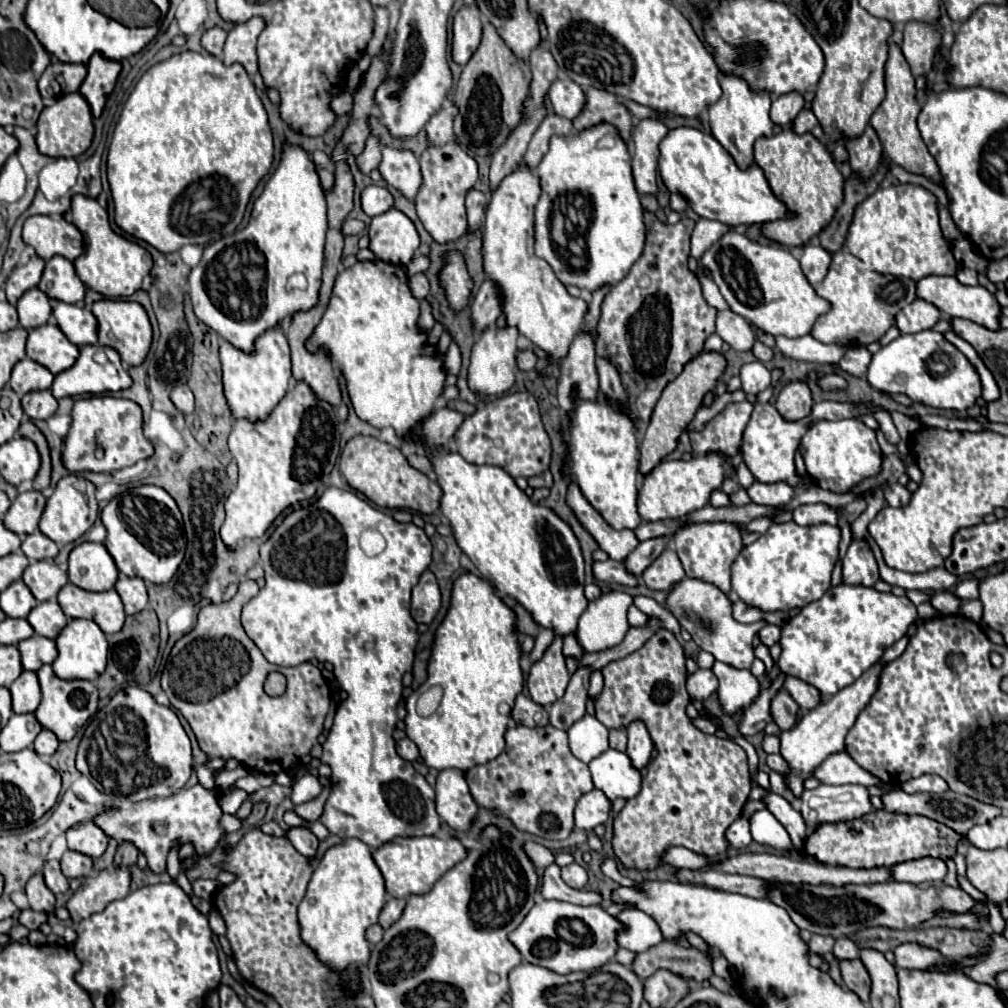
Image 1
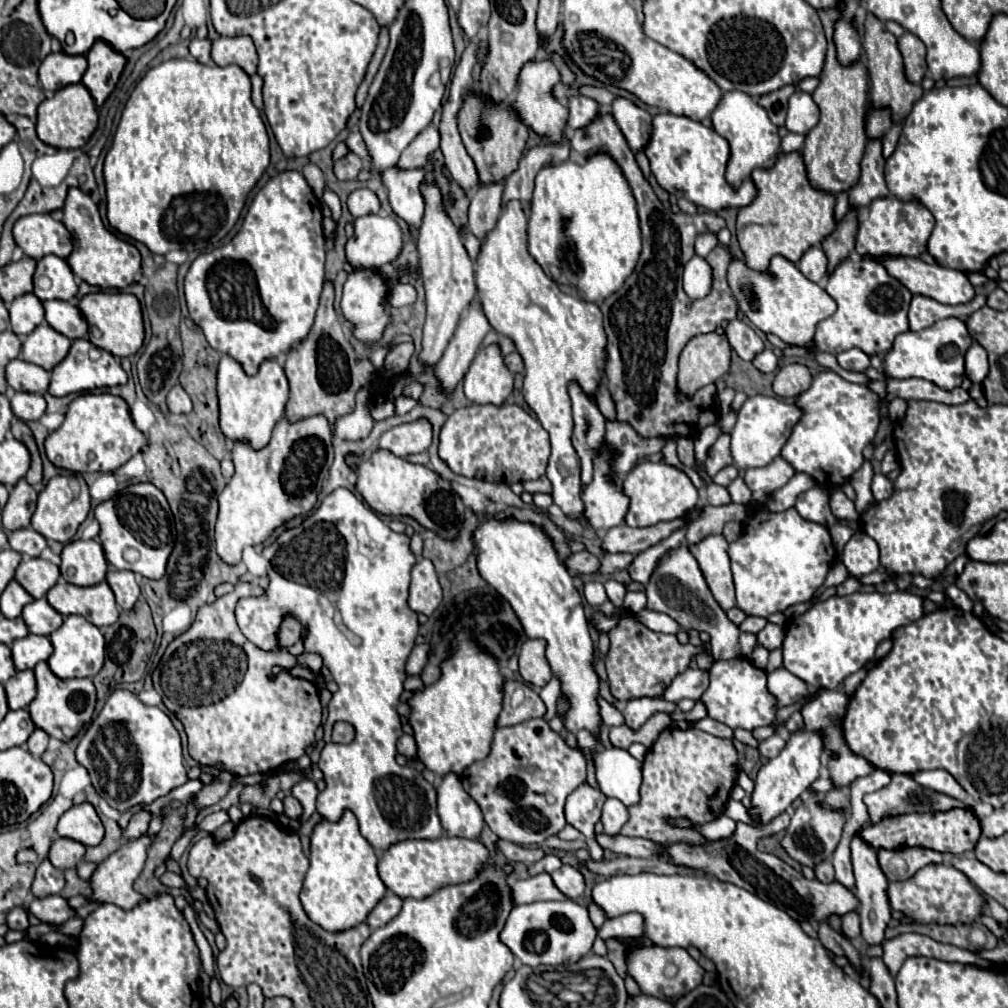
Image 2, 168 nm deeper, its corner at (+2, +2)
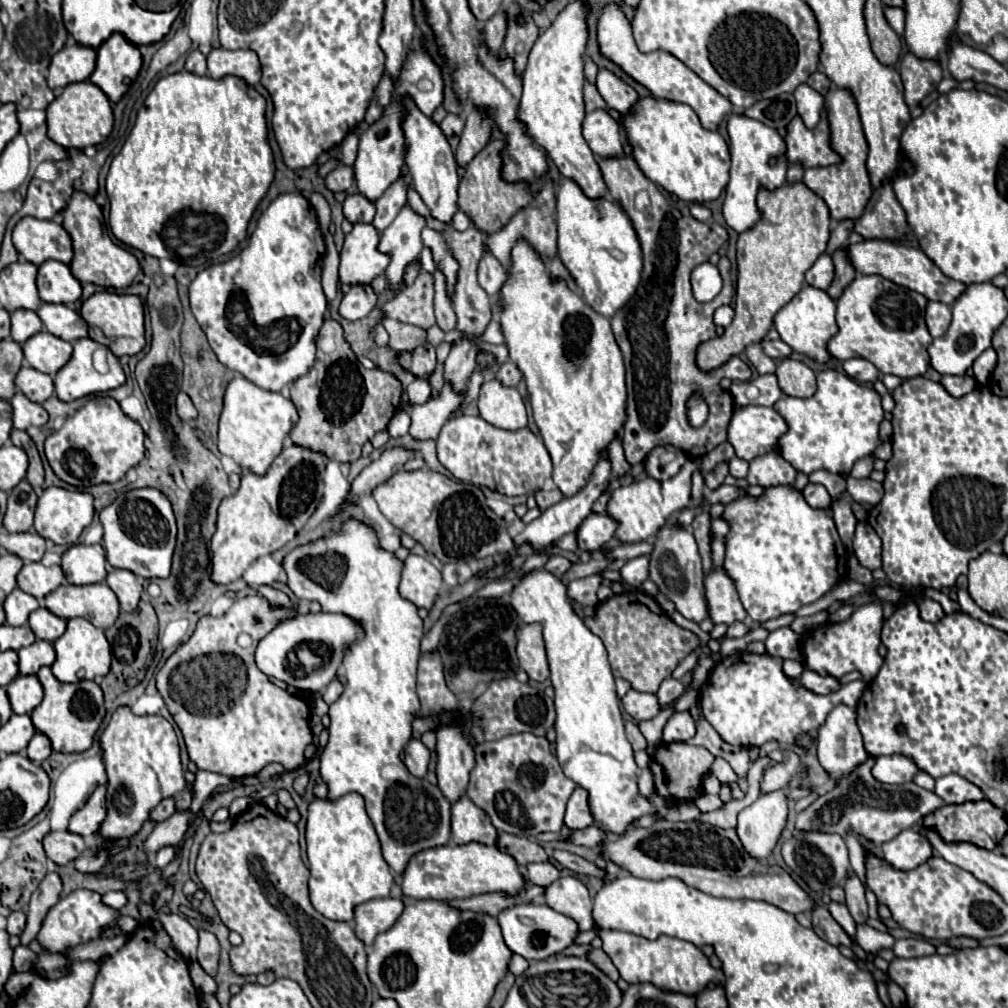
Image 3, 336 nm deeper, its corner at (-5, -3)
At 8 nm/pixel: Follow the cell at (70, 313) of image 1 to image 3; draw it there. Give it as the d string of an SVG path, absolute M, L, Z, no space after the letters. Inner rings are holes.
M42 304L38 308L38 316L50 334L66 342L76 342L88 336L88 324L84 318L66 304Z

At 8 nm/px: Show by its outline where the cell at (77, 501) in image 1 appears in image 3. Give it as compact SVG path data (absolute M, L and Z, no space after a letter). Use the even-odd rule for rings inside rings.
M44 488L44 494L38 498L36 514L34 514L34 530L54 544L66 544L72 546L80 532L92 522L94 518L94 506L92 496L86 492L72 492L66 488Z

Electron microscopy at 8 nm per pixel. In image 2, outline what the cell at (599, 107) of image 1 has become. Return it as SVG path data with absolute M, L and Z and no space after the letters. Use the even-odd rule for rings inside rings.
M601 111L587 127L577 129L573 133L571 147L583 157L595 151L609 153L627 177L639 209L643 233L643 251L639 263L623 287L601 303L607 333L605 377L617 407L617 419L627 421L641 437L697 437L701 427L719 419L719 409L715 403L716 385L712 383L699 390L698 401L703 411L683 411L683 401L687 399L681 397L675 387L677 359L689 339L701 333L711 333L723 321L735 319L737 305L733 303L731 291L725 283L725 271L729 265L727 253L707 255L707 263L713 269L713 285L705 299L687 297L681 277L685 263L693 257L695 237L703 231L719 231L725 227L725 221L715 213L667 213L655 197L651 185L641 175L635 155L629 149L619 125L607 111Z

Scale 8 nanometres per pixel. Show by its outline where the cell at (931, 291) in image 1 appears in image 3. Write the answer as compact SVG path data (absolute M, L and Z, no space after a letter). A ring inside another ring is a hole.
M864 240L858 244L848 244L846 246L846 254L848 260L852 262L854 270L860 274L880 274L900 286L906 286L914 292L920 292L922 296L926 296L928 300L940 300L944 304L952 304L956 296L960 296L960 292L964 292L964 284L954 282L952 278L944 276L940 272L940 268L918 248L912 246L904 246L904 244L892 244L886 240Z

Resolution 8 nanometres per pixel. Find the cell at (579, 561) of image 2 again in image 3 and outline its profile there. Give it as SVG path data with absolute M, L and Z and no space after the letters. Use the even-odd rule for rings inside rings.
M550 556L548 562L544 564L544 570L550 572L550 574L554 574L554 576L560 576L560 574L564 574L570 566L572 566L572 564L570 564L564 556Z

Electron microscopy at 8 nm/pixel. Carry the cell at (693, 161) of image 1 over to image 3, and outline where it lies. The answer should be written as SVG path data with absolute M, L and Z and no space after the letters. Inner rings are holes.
M654 96L638 98L636 104L622 114L622 128L632 146L632 158L644 176L666 192L688 202L710 202L726 188L730 170L730 150L726 140L718 132L702 128L696 112L688 104Z

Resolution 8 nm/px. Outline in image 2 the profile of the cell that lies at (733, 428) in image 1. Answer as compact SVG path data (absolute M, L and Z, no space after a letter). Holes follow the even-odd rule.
M721 433L719 439L713 443L713 447L707 453L705 471L713 477L717 471L721 471L723 467L727 467L731 463L733 463L733 457L729 451L729 433Z

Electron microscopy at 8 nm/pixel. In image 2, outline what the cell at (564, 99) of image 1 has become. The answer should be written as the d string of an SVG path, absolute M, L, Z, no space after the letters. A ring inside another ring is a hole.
M573 95L567 101L567 109L569 109L567 127L577 129L577 127L585 127L585 123L591 123L597 117L599 105L597 105L597 101L593 101L585 95Z

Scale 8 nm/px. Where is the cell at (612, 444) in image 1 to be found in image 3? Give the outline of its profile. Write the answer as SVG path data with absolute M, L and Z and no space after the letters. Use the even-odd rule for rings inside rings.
M590 514L578 528L578 550L600 552L602 546L614 536L616 522L608 514Z

